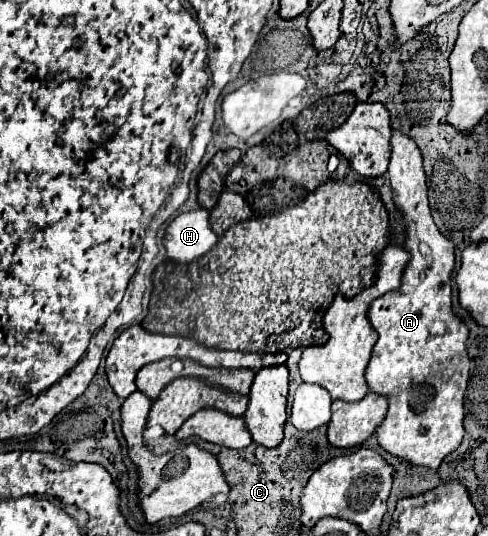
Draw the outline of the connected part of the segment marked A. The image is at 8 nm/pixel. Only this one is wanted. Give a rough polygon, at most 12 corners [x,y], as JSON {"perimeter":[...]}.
{"perimeter":[[421,153],[387,175],[411,257],[367,309],[377,443],[437,469],[463,439],[469,329]]}

